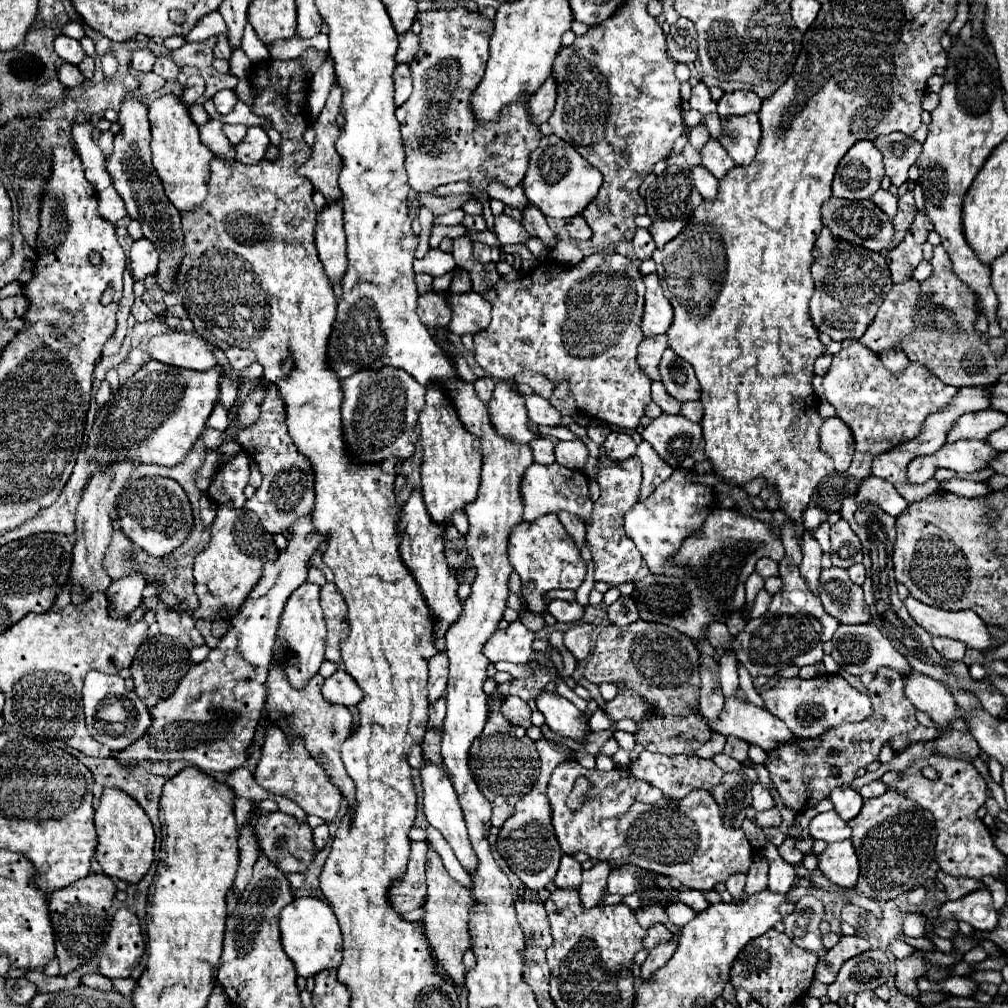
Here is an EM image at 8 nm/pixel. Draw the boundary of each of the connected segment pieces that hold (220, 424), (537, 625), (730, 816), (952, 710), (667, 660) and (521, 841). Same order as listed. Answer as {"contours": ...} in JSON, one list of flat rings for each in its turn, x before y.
{"contours":[[[217,404,215,410,213,410,213,414,211,414,209,420,207,420,207,426,209,426,209,428,215,428,215,430,225,430,227,424,229,424,229,416,227,416,227,412,223,410,221,404]],[[523,610,519,620,521,620,521,622,527,626,527,630,531,630,531,632,539,632,541,628,545,628,545,620,543,620,543,618,537,618,537,614,529,614,529,610]],[[743,766,743,774,727,772,721,784,713,790,713,798,721,808,723,826,741,828,745,812,751,806,751,784,757,782,757,772,751,766]],[[911,670,909,676,903,676,903,680,903,692,917,710,929,714,937,728,951,726,957,716,957,704,947,686,941,686,941,682,915,670]],[[635,622,627,630,619,630,615,624,609,624,597,638,597,646,593,656,587,660,585,666,585,678,591,684,601,682,618,684,618,690,629,689,643,697,648,706,651,706,651,714,638,722,638,731,634,735,636,743,639,743,649,752,659,752,665,756,675,754,695,754,699,746,711,740,709,726,697,716,697,694,699,694,699,652,695,644,681,634,679,630,671,626,661,626,655,622]],[[537,740,535,742,537,752,539,752,539,760,541,760,541,772,539,778,535,782,535,786,531,788,529,794,525,794,517,804,515,804,515,812,509,820,505,820,505,824,499,828,497,834,497,850,499,854,505,858,507,866,521,878,521,882,531,888,531,890,541,890,545,888,549,882,553,882,555,872,559,868,559,860,563,856,559,842,555,838,555,830,551,824,551,804,547,798,547,782,551,778,551,772,567,760,575,760,575,752,571,752,569,748,555,748,551,742,547,740]]]}

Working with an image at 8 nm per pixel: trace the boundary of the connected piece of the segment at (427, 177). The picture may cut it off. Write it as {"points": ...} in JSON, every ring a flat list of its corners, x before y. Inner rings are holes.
{"points":[[467,8,453,10,429,10,417,16,423,24,419,34,421,48,413,58,411,78,413,78,413,94,405,104,401,104,395,112,401,124,401,136,405,142,405,168,409,174,409,186,415,192,431,192,437,186,467,180,475,190,485,190,489,182,501,182,507,188,513,188,523,182,529,156,537,148,541,140,541,130,529,118,529,104,525,100,513,102,501,110,501,118,495,122,481,122,475,126,475,114,471,108,471,94,481,82,489,58,489,40,493,34,493,22,481,16,479,12,469,12],[431,102,437,102,443,108,439,118,431,116]]}

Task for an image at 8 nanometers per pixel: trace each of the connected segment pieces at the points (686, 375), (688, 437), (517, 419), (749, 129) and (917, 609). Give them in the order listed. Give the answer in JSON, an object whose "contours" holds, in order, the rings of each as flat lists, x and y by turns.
{"contours":[[[665,350,663,360,661,360,661,376,667,392,679,400,679,402,689,402,689,400,699,400,701,398,701,386,695,378,693,368,689,362,681,360,673,350]],[[661,414,659,418,651,420,641,436,671,468,681,466,681,462,699,448,703,438,701,426,681,414]],[[511,382,495,384,493,398,489,400,489,412,497,434,521,444,527,444,535,438,535,434,529,430,525,398,517,392,515,384]],[[689,110,683,120,691,128,695,128,701,120,705,120,705,126,709,128,711,136,725,146,735,164,745,166,755,158,761,140,761,124,757,114,729,116,721,120,717,114,701,116,697,110]],[[913,596,905,598,905,608,911,618,931,636,947,636,965,642,969,648,975,650,983,650,993,644,989,628,975,612,949,612,941,608,931,608,915,600]]]}

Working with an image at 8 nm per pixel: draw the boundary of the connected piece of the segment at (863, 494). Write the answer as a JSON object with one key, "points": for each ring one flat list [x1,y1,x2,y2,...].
{"points":[[867,476,859,484,855,500,859,506,869,506,869,504,879,506,885,514,895,516,895,518,907,508,907,502,897,494,897,490,889,486,889,482,875,476]]}

